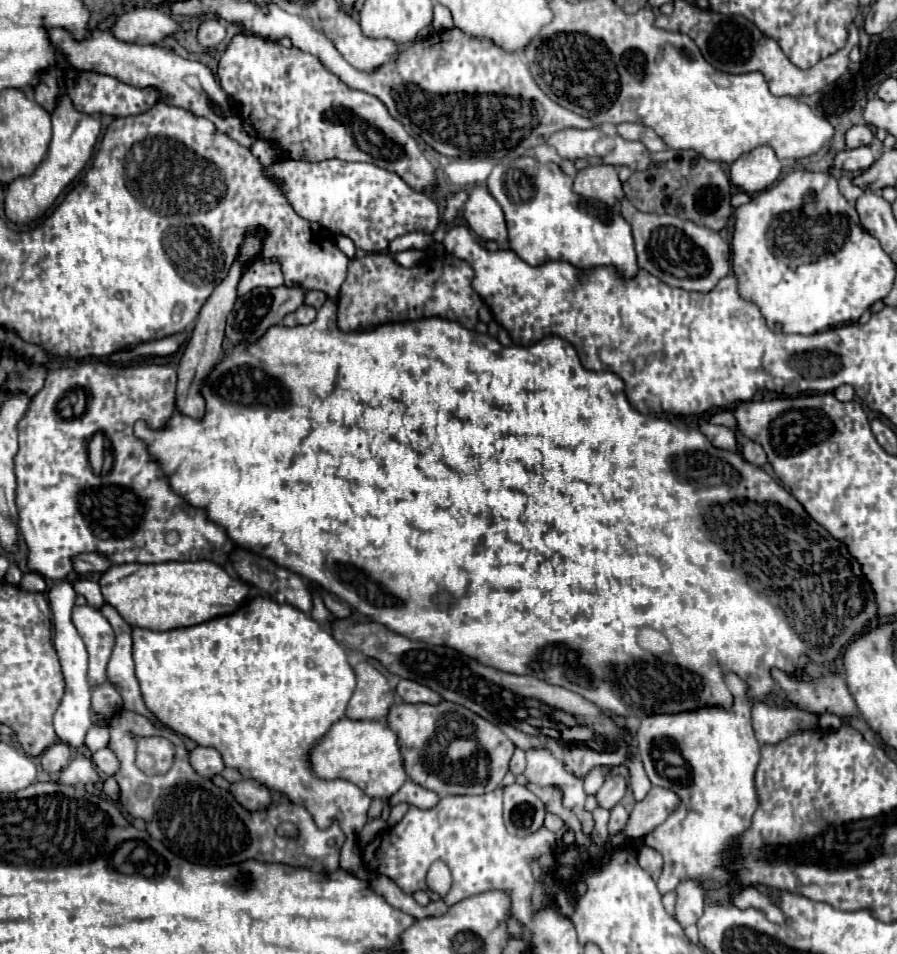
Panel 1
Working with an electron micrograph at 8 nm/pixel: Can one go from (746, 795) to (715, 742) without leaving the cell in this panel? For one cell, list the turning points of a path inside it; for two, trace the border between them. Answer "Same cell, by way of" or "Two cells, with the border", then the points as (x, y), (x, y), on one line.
Same cell, by way of (745, 787)

